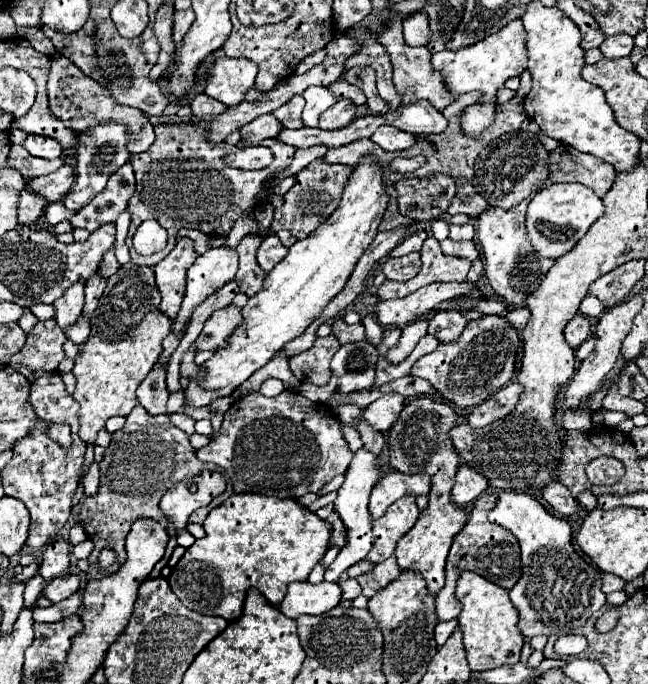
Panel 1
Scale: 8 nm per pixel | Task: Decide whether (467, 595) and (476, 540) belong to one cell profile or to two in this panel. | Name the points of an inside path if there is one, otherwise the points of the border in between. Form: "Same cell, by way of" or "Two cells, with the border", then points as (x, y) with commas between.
Two cells, with the border (460, 614), (461, 604), (455, 597), (455, 589), (460, 572), (462, 570), (471, 570), (490, 581)

